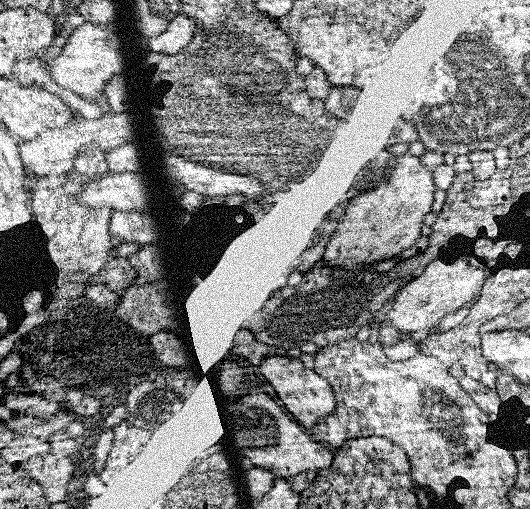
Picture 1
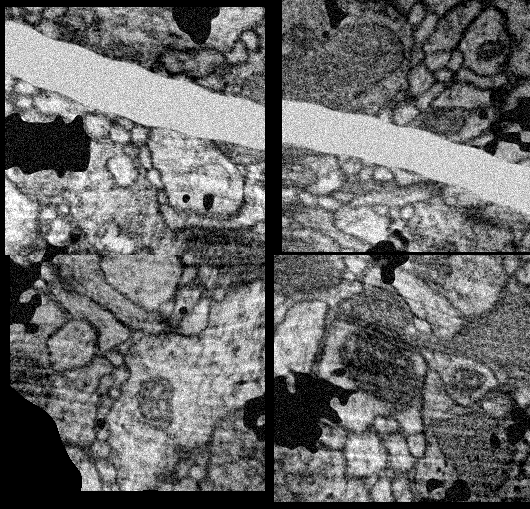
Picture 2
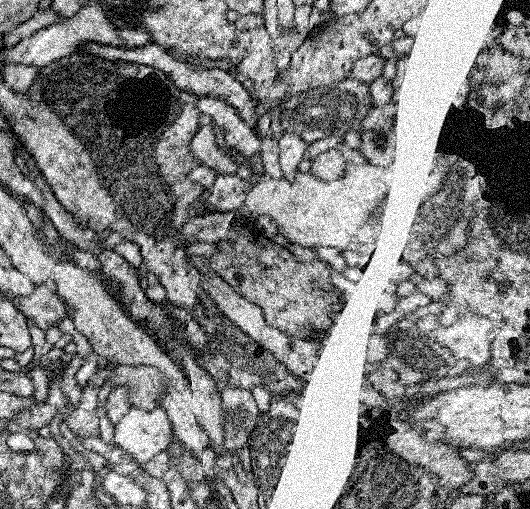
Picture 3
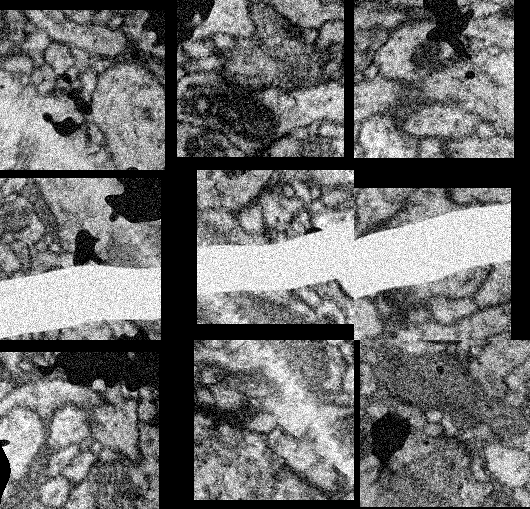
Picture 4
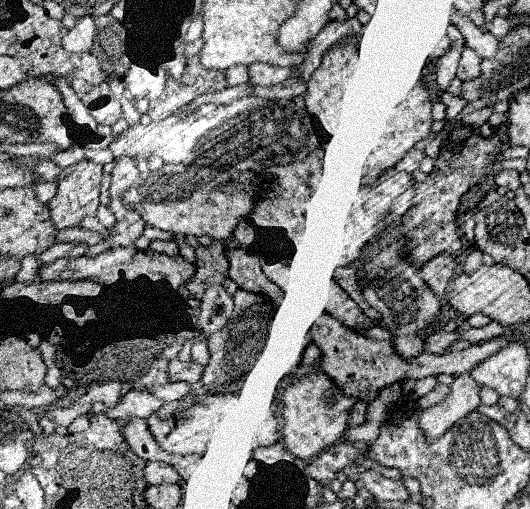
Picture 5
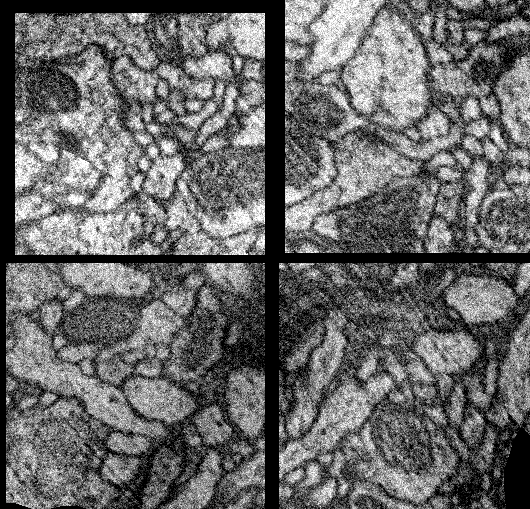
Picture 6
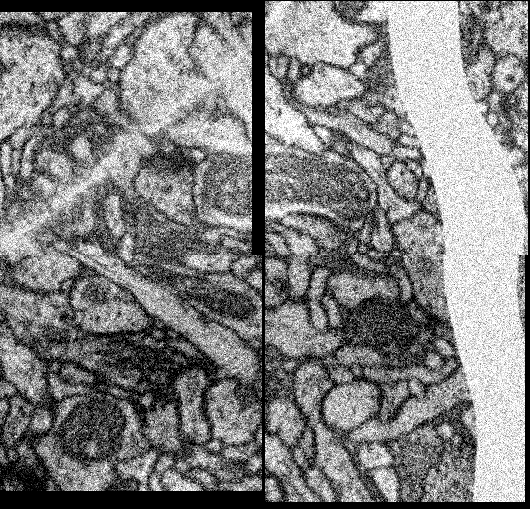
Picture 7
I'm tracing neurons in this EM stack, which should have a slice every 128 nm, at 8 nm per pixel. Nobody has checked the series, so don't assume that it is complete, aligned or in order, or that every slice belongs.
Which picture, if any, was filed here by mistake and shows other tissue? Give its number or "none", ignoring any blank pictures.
3

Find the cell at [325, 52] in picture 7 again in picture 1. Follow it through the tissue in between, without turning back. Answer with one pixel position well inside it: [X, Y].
[454, 71]

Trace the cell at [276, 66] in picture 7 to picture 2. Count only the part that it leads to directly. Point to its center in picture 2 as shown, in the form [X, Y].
[239, 55]

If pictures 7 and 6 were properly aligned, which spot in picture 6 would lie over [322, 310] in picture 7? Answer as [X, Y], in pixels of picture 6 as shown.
[180, 313]

